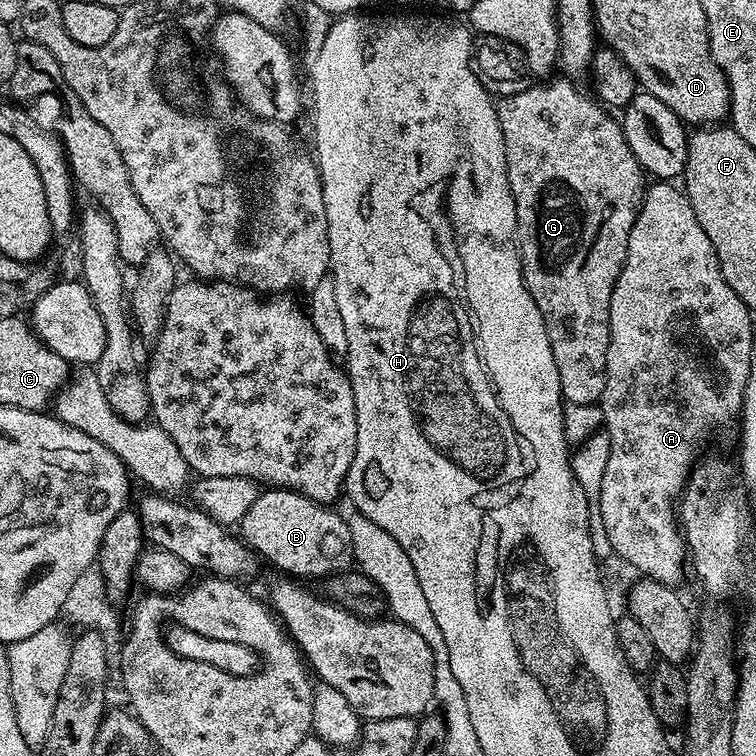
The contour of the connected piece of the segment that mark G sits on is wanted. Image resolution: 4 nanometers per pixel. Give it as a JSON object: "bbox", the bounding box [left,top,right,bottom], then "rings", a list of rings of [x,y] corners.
{"bbox":[495,78,646,404],"rings":[[[548,78],[543,82],[533,83],[526,90],[518,94],[499,97],[495,101],[498,122],[502,126],[502,138],[506,146],[506,162],[508,163],[508,177],[510,190],[514,194],[516,207],[516,243],[520,250],[520,265],[524,284],[530,290],[538,310],[542,310],[542,318],[546,322],[546,330],[550,338],[550,350],[554,354],[554,362],[558,366],[560,389],[568,404],[599,404],[600,395],[606,386],[606,350],[610,338],[610,298],[614,294],[614,286],[618,282],[618,274],[626,262],[626,250],[630,242],[630,230],[634,226],[636,216],[640,213],[640,204],[644,200],[646,191],[646,173],[640,163],[634,158],[630,146],[624,137],[621,121],[616,120],[611,111],[605,110],[591,95],[583,96],[575,88],[573,81],[568,78],[556,80]]]}

